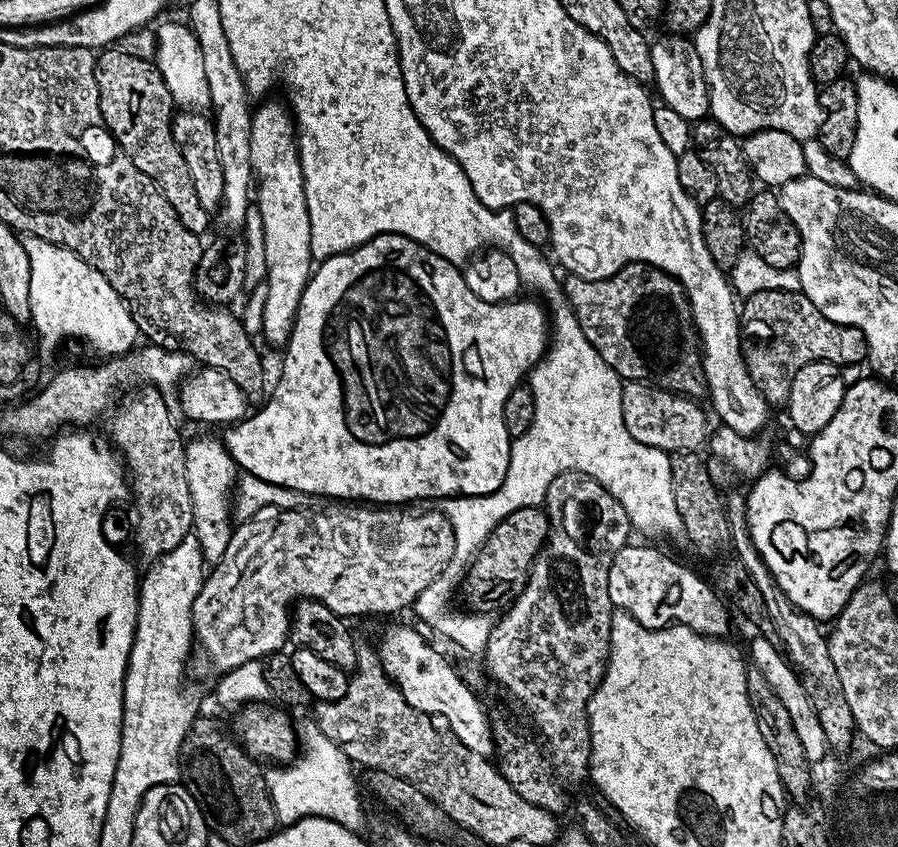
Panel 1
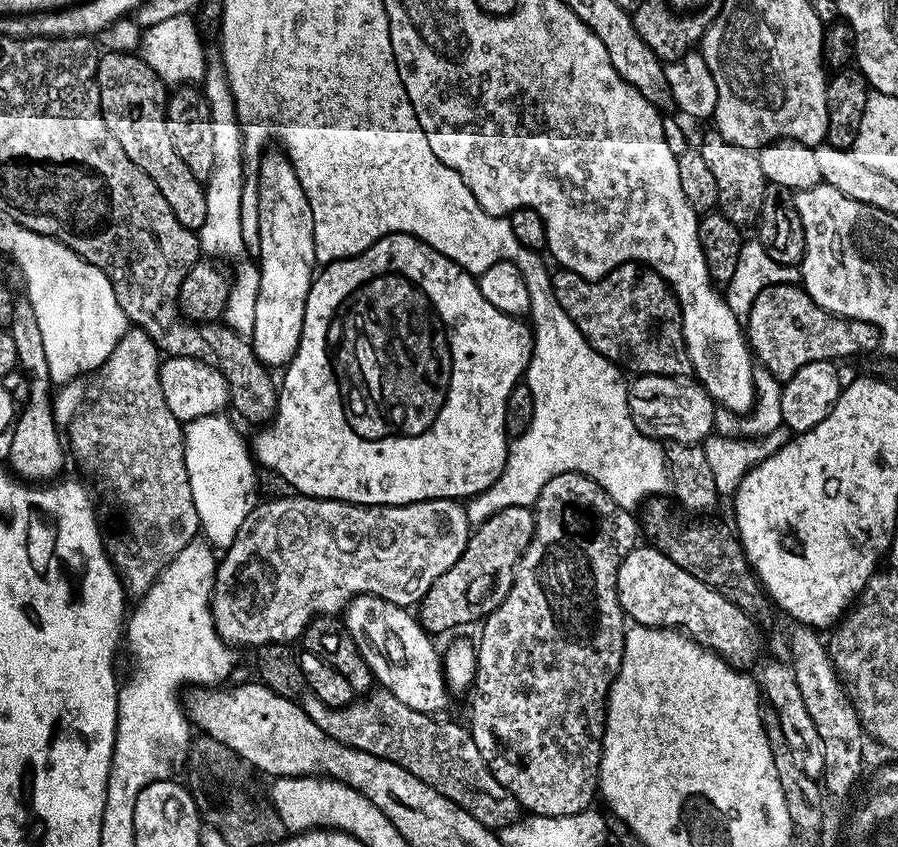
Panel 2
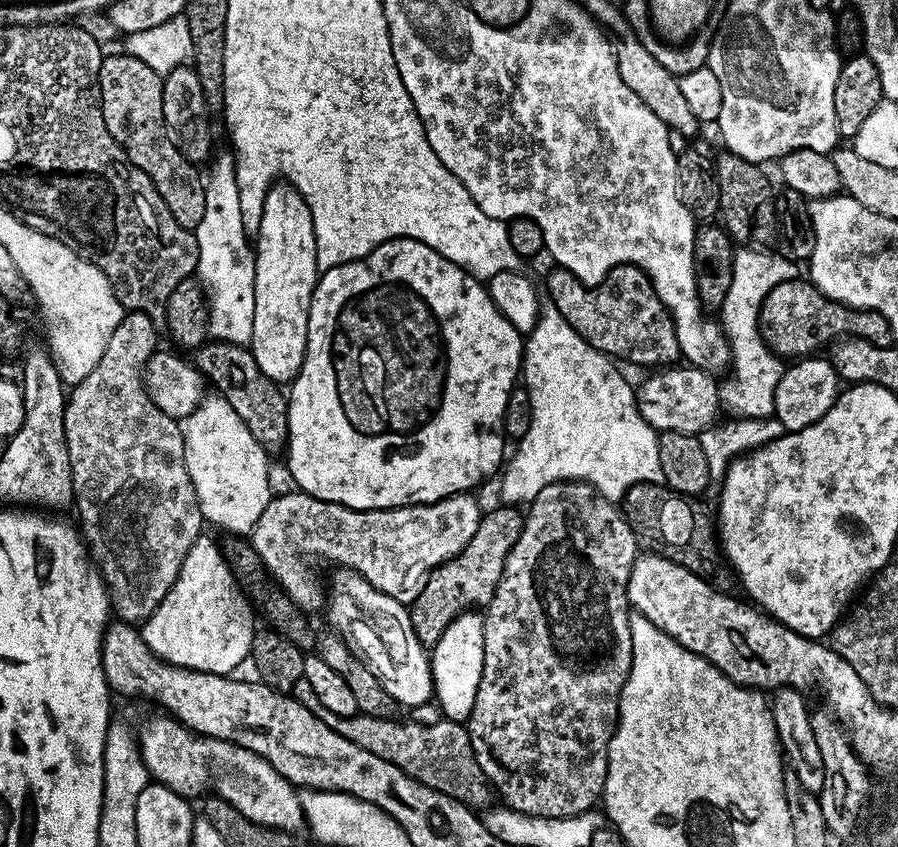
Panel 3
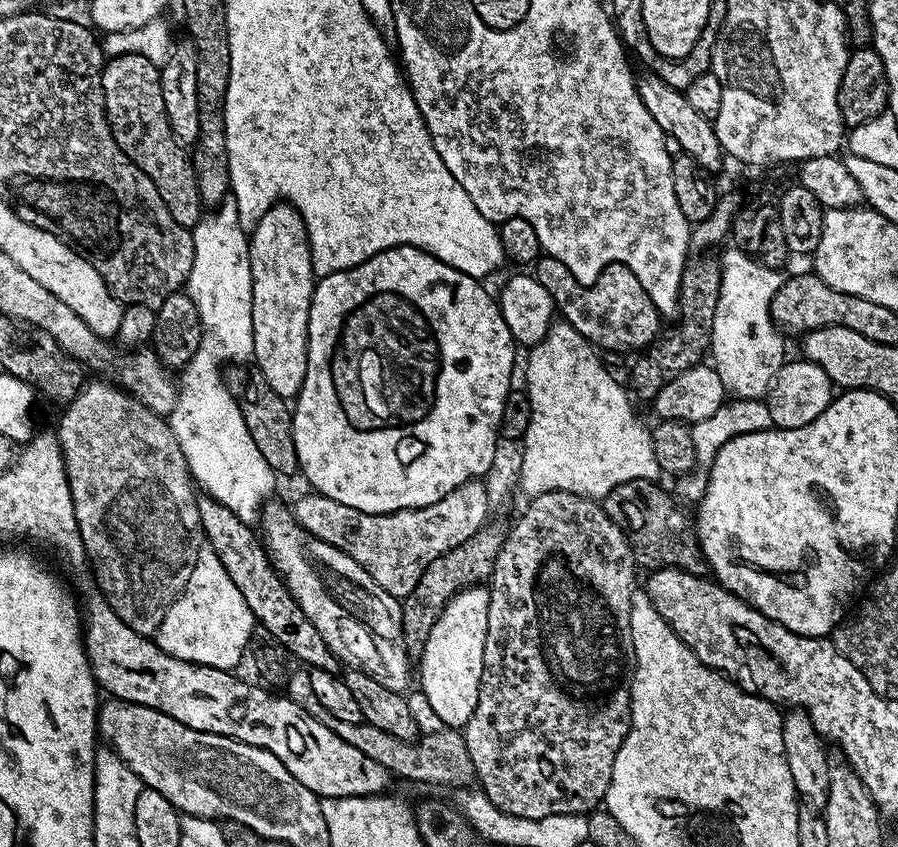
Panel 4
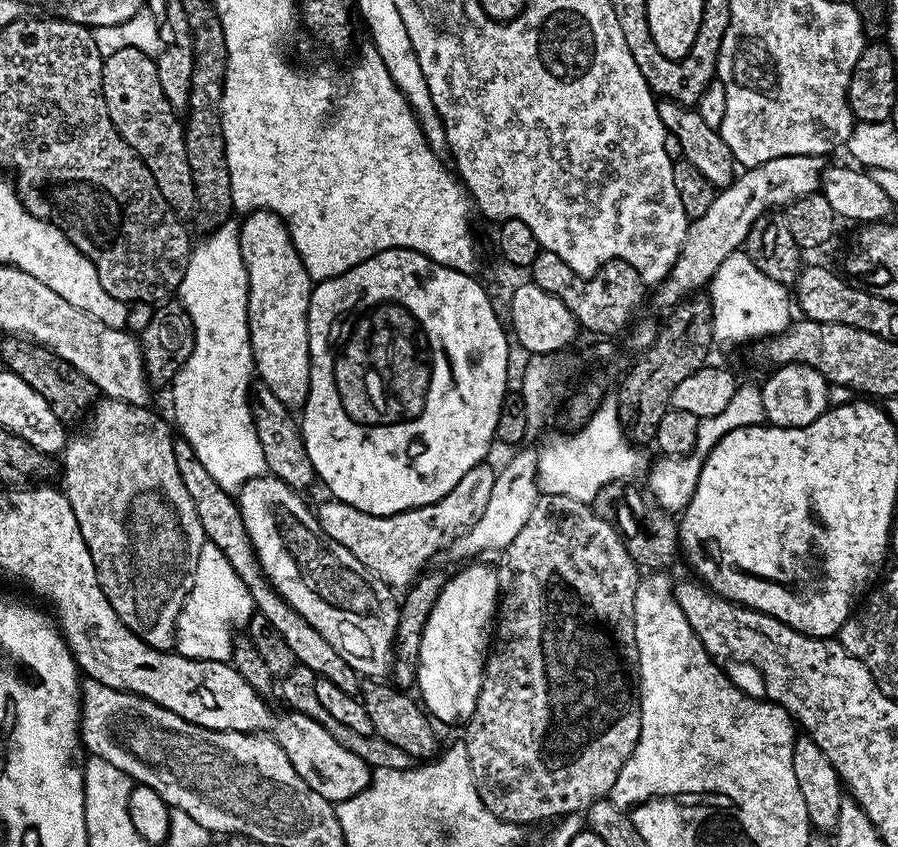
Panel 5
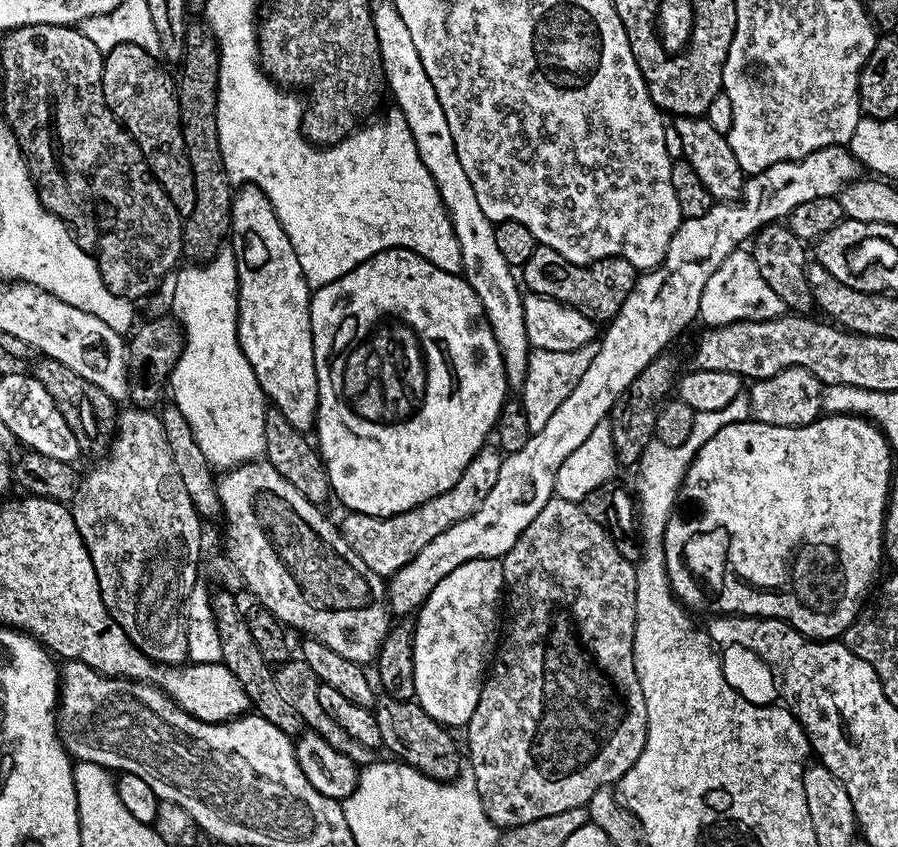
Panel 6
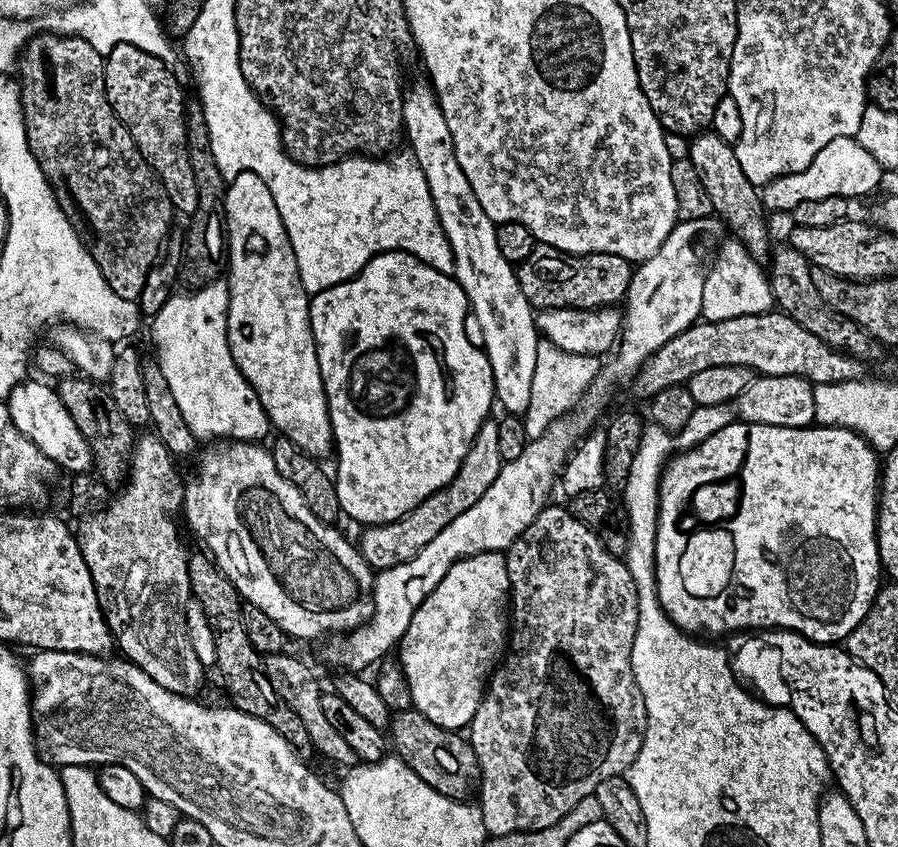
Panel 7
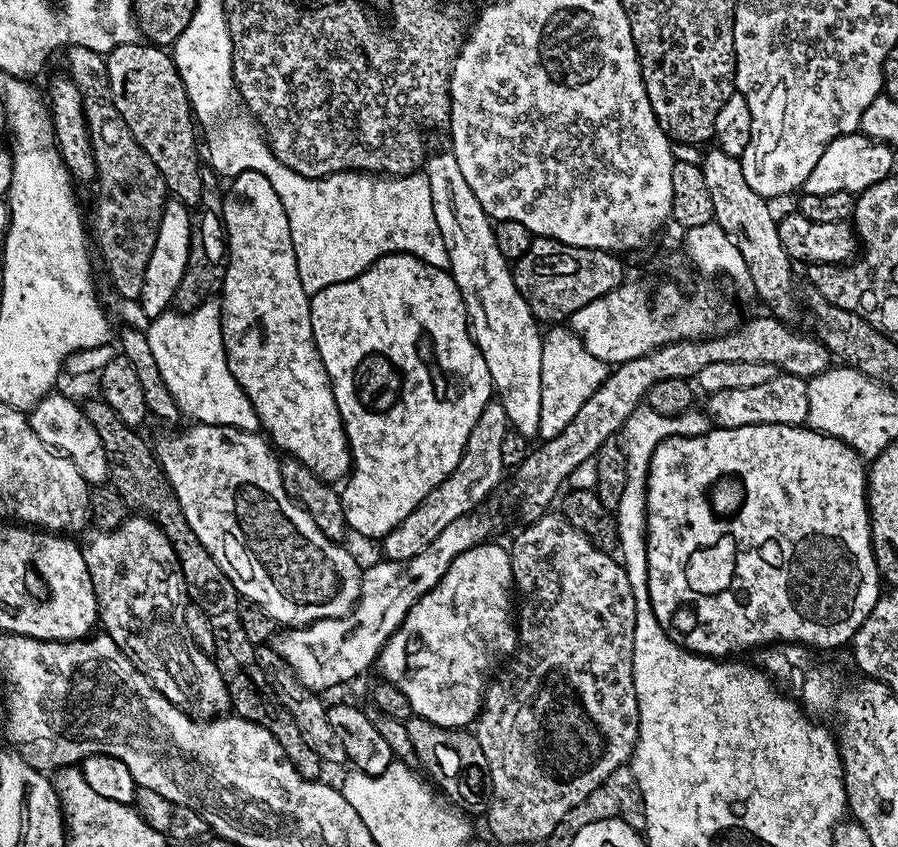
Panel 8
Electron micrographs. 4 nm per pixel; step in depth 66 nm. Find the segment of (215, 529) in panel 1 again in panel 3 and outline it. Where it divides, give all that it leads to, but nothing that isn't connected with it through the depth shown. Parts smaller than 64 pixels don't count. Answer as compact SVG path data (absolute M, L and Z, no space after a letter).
M219 394L205 395L200 404L193 410L189 416L184 417L182 421L182 431L184 434L184 449L186 450L186 470L190 470L190 482L194 482L194 490L196 497L200 503L200 513L204 516L205 521L209 525L213 524L216 528L228 532L224 534L233 534L235 537L244 538L251 533L252 527L258 522L258 518L262 518L262 510L266 510L266 506L274 498L272 492L272 484L268 481L268 460L269 453L264 451L259 442L254 438L254 434L250 434L250 430L246 430L246 422L242 422L242 418L238 418L238 414L234 414L234 406L230 406L230 402L226 402L224 397Z

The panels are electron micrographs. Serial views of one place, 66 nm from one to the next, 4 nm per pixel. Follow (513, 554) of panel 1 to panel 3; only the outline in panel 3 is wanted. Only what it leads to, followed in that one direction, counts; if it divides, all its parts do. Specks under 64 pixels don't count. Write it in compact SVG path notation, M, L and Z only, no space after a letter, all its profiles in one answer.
M499 507L493 512L485 511L478 522L478 530L474 530L474 538L466 542L466 546L457 556L442 562L424 579L422 594L418 594L418 598L414 598L408 608L414 634L421 644L436 644L438 638L442 638L446 626L450 626L450 622L454 622L454 618L458 618L461 612L479 609L494 598L494 590L498 590L498 582L506 566L506 558L514 542L518 542L518 536L522 534L525 517L519 507Z

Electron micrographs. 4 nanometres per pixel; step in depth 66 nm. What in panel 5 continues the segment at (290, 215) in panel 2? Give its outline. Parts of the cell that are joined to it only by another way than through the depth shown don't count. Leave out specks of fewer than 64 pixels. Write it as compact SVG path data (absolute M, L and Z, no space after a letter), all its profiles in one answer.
M257 210L247 213L238 227L248 275L248 329L255 375L278 402L293 410L303 409L310 386L308 307L314 281L309 278L281 216Z

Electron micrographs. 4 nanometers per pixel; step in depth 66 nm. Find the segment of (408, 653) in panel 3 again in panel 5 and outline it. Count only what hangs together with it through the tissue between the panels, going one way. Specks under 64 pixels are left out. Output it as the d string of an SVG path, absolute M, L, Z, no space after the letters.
M271 474L254 478L238 489L242 522L246 524L246 534L250 534L250 542L256 548L264 577L299 616L306 618L306 622L310 622L310 626L314 626L314 630L318 630L318 634L322 634L322 638L326 638L326 642L330 642L330 646L334 646L334 650L354 666L361 677L387 677L392 670L392 643L398 630L400 605L397 597L392 597L395 596L393 589L366 570L366 566L346 550L346 546L322 530L313 509L308 509L300 496L303 495L297 489L286 486Z

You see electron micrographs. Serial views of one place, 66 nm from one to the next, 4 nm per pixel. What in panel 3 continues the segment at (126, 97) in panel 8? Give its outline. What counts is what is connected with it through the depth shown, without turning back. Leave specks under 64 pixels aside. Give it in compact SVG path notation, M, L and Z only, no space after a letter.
M105 55L100 61L100 105L106 130L110 130L112 137L124 146L130 162L134 162L134 166L138 166L138 170L154 182L154 190L162 194L162 202L166 202L166 210L174 214L174 222L195 230L206 211L206 180L202 172L200 174L201 169L182 158L174 142L166 138L166 122L162 118L164 81L161 73L146 66L146 62L138 62L138 58L119 55Z

